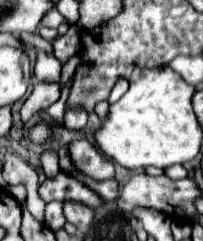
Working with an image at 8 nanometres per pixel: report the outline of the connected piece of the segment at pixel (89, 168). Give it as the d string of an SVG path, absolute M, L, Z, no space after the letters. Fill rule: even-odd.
M73 140L67 144L67 152L69 158L73 162L73 166L83 172L85 176L93 178L93 180L109 180L115 176L115 166L113 162L103 156L97 146L93 146L87 140Z

